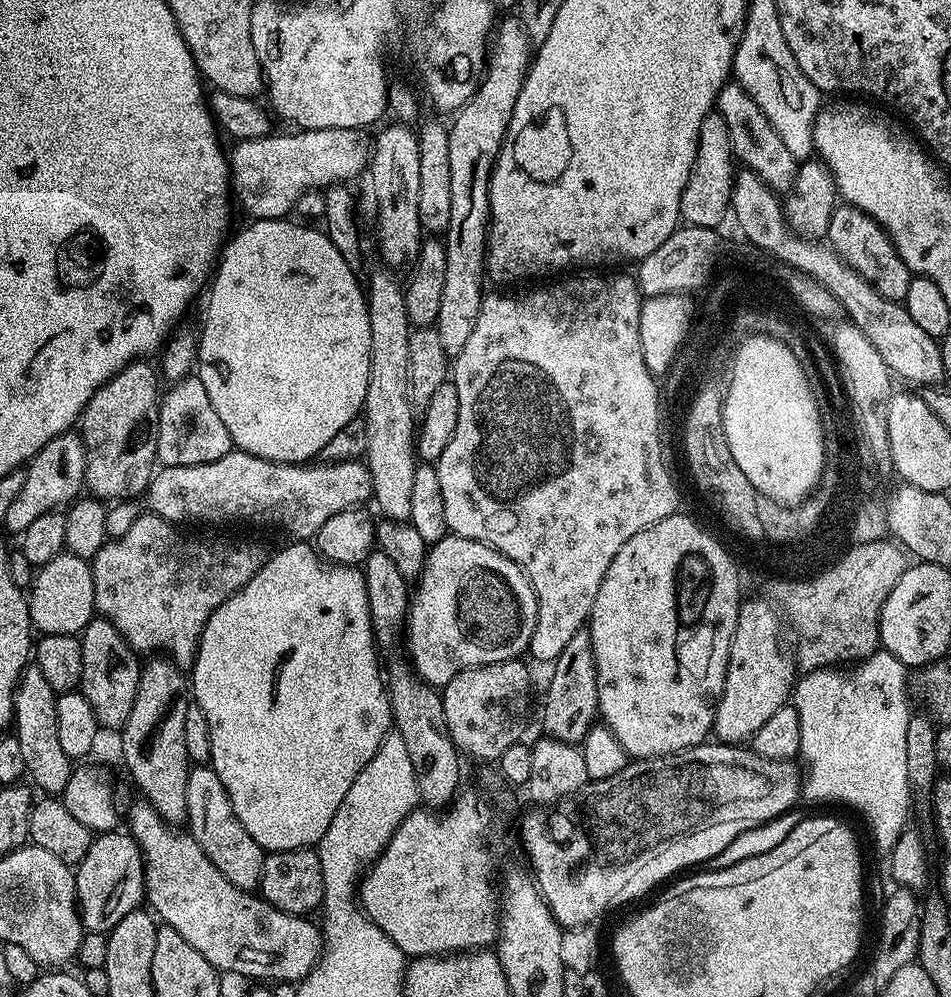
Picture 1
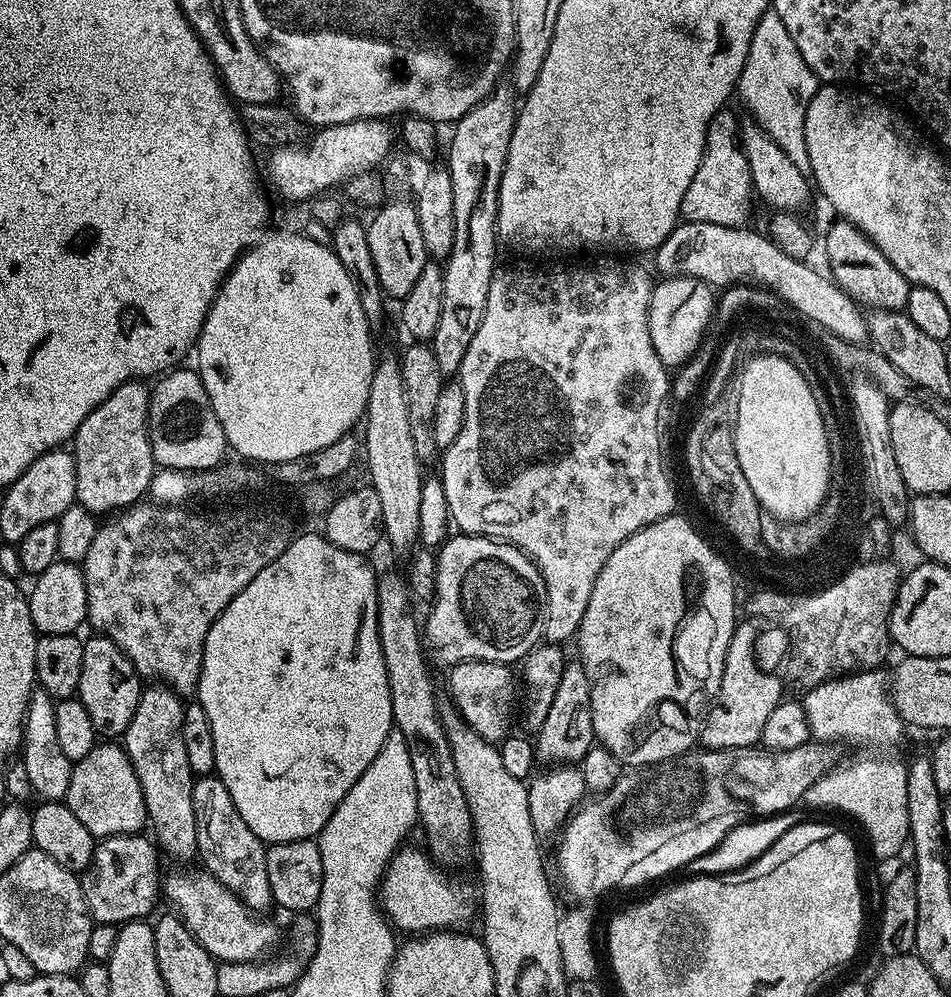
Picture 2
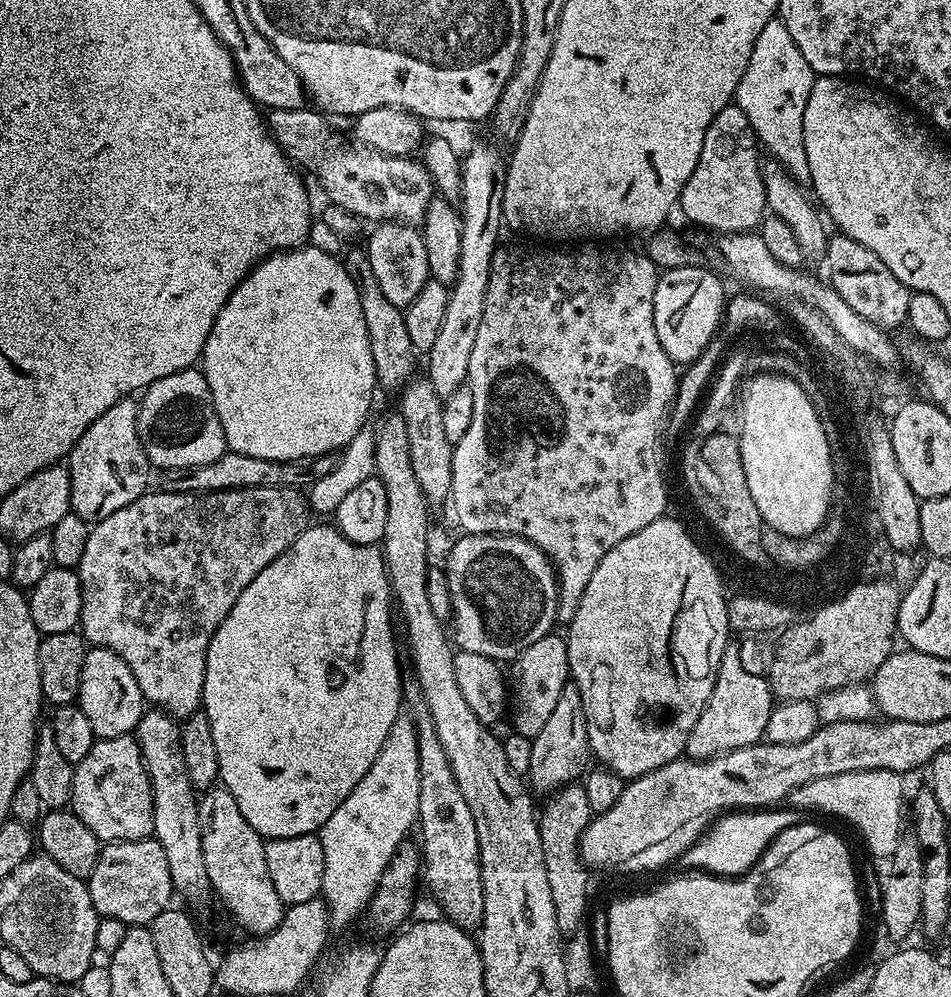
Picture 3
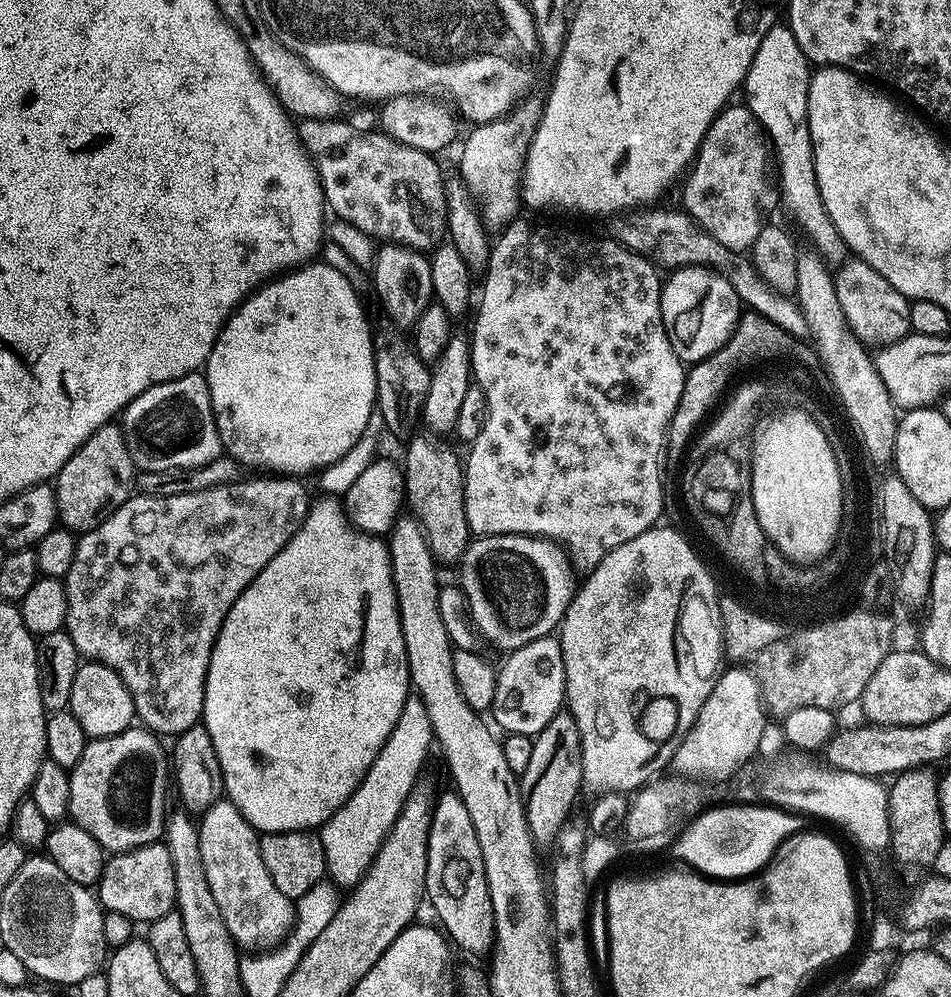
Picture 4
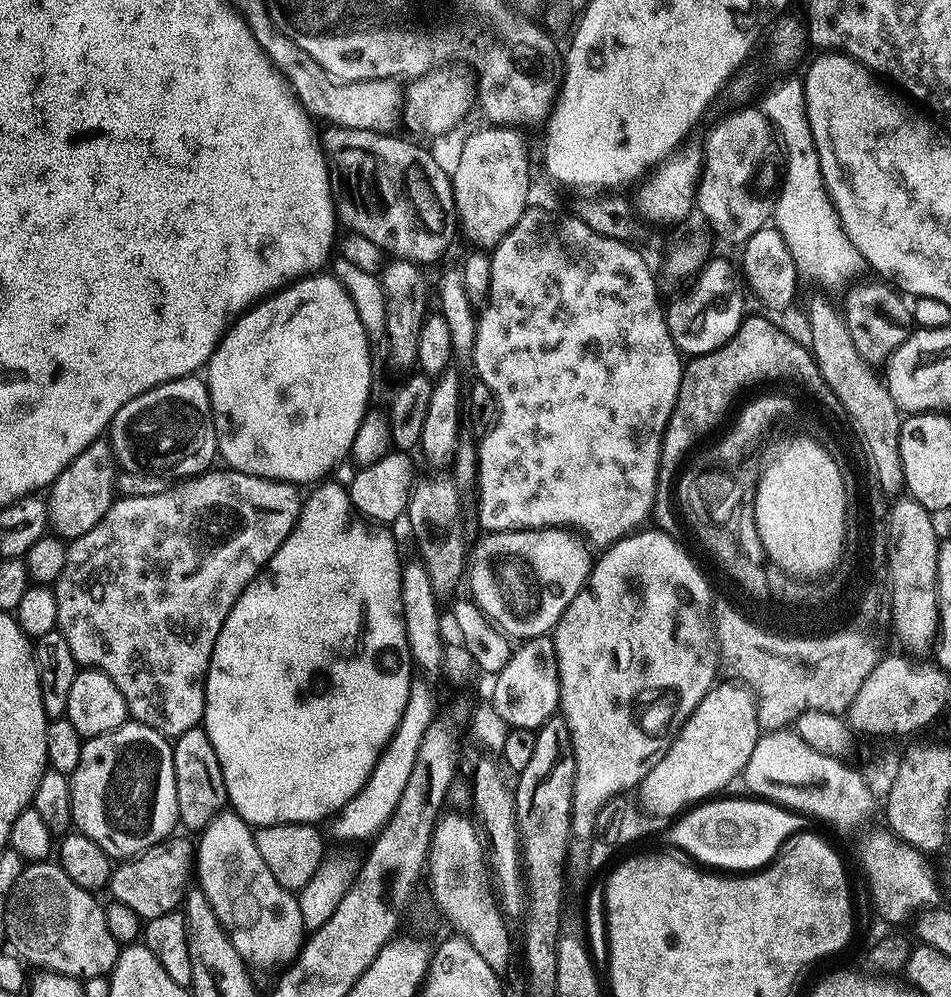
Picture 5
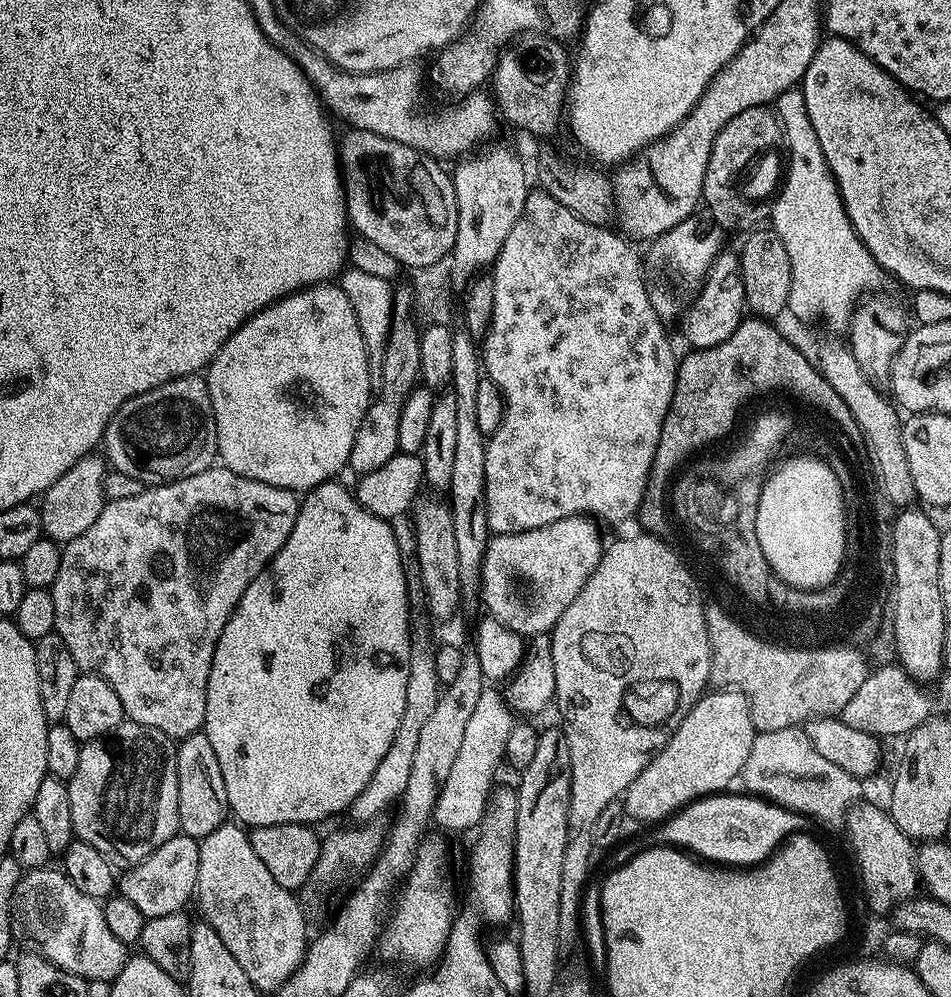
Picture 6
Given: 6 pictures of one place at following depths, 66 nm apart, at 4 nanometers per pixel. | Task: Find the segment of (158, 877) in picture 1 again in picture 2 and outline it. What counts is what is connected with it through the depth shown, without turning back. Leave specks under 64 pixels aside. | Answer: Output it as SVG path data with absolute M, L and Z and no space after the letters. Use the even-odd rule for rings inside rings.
M199 867L189 872L172 872L163 877L162 896L173 904L175 915L198 938L198 942L218 962L253 963L259 961L263 952L276 940L276 928L265 917L254 914L218 878Z

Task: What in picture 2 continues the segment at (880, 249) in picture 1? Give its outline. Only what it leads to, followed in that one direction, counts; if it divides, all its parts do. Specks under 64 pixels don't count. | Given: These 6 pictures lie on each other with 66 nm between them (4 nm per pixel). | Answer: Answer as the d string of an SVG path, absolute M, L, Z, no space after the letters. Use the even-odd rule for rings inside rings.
M837 219L824 236L824 256L828 259L827 271L836 285L857 304L868 310L881 308L898 312L906 306L906 298L913 285L908 283L895 266L874 246L874 242L862 230L855 228L849 220Z

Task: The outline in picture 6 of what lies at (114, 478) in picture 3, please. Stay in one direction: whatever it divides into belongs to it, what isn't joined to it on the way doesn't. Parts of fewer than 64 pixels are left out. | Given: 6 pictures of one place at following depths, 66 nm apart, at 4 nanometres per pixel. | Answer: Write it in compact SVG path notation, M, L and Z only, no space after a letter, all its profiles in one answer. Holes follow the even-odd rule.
M89 454L78 462L74 462L74 466L70 466L70 470L66 470L58 478L58 482L51 484L42 493L42 499L38 504L41 533L61 546L78 538L78 534L86 534L86 530L94 526L98 514L102 514L106 503L104 495L106 464L99 455L97 456Z

